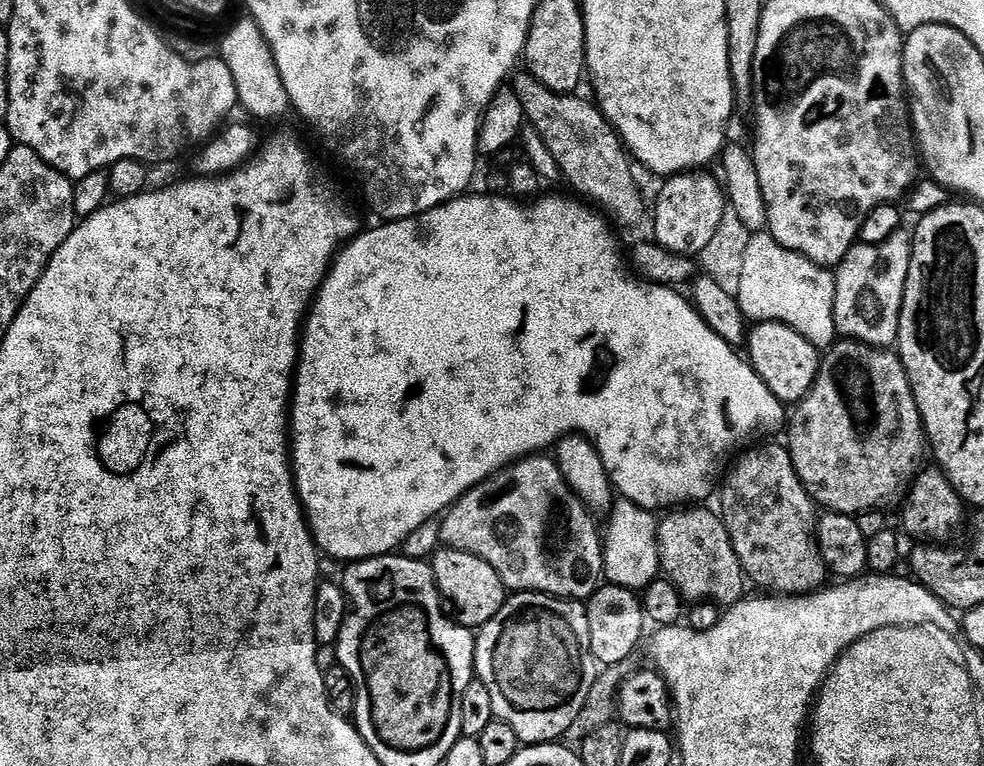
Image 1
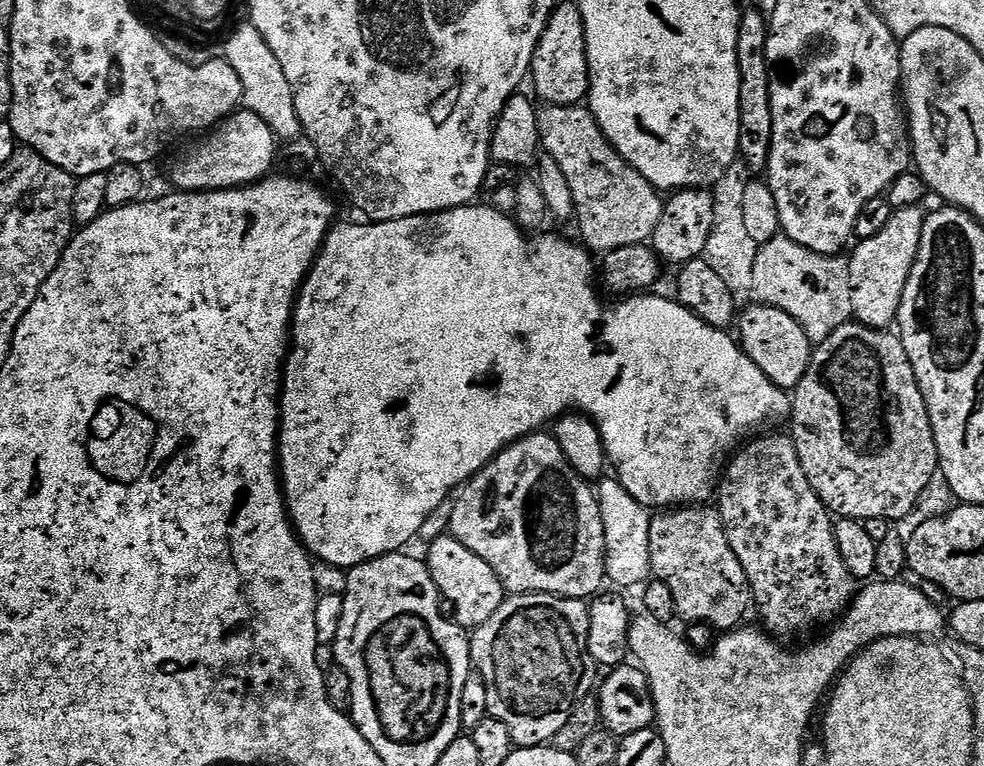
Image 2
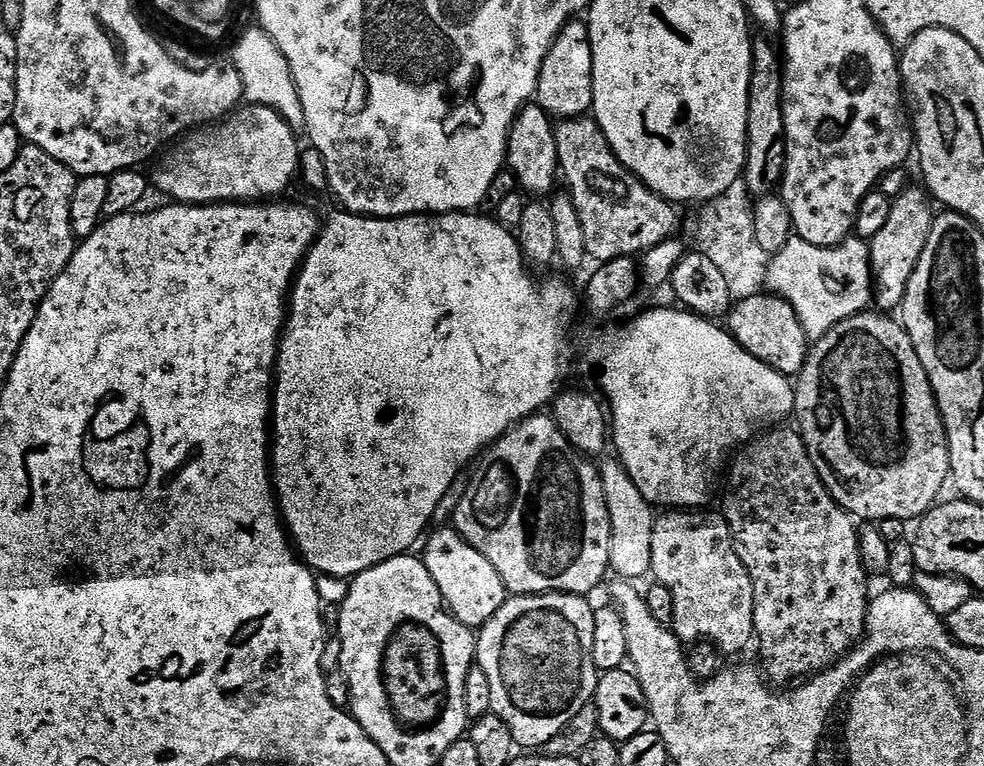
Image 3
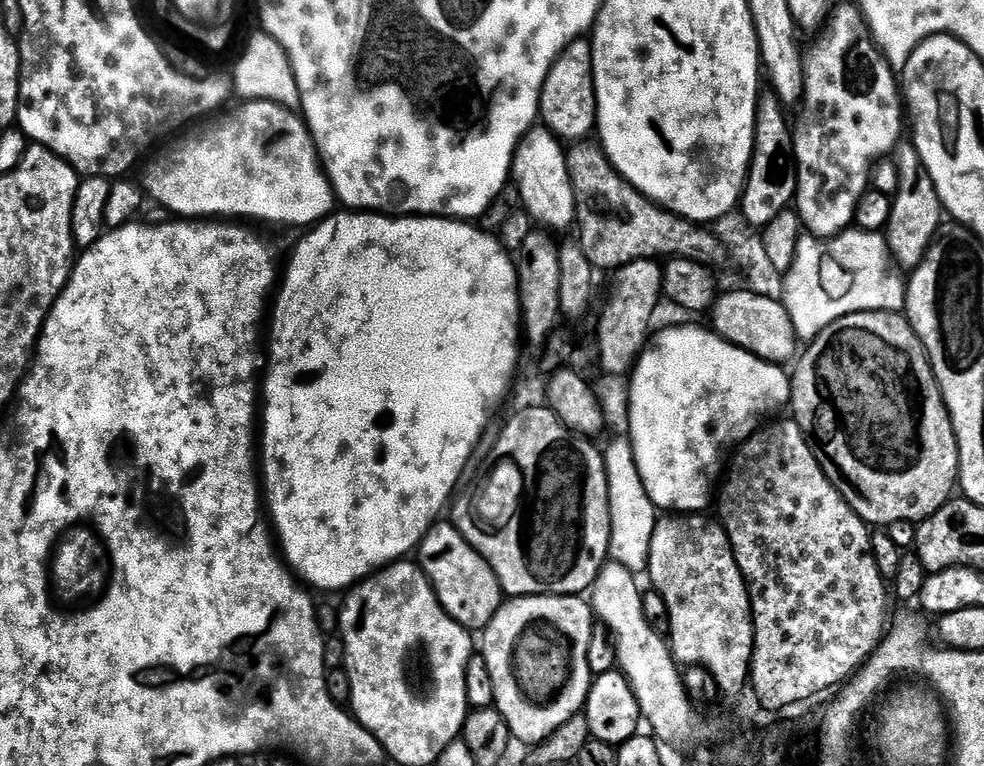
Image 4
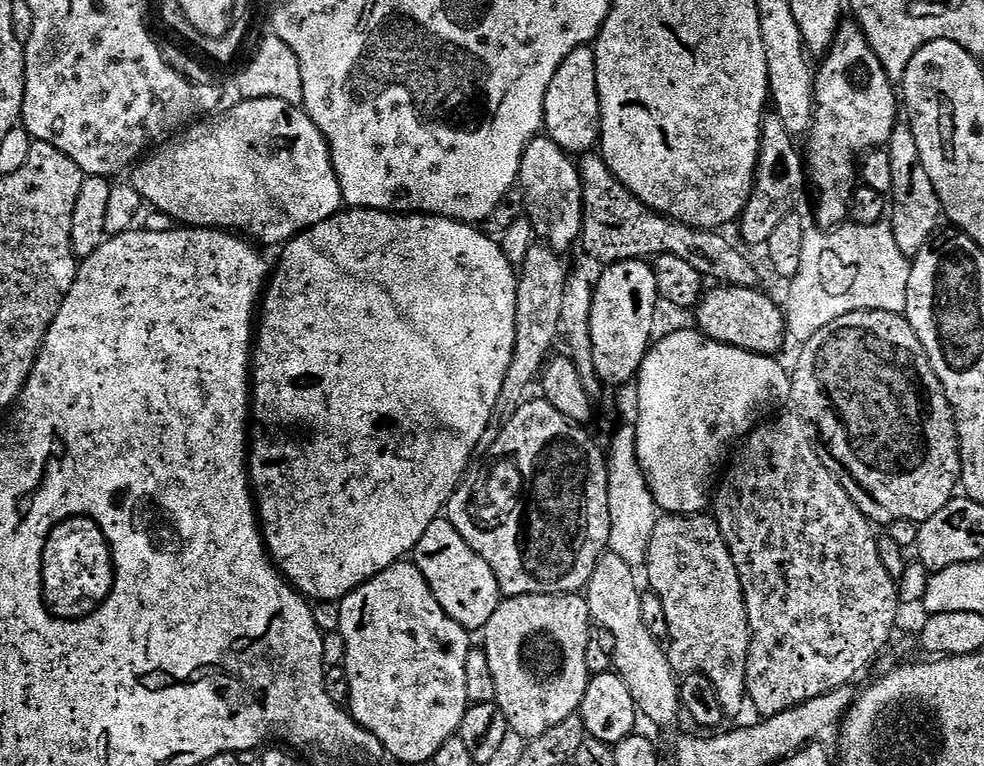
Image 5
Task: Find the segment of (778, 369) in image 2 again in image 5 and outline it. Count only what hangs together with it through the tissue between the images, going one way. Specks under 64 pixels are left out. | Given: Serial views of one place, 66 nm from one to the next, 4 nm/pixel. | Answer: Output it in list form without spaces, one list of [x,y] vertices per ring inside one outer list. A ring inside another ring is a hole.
[[[716,286],[712,293],[696,304],[694,313],[699,331],[719,341],[720,344],[729,344],[747,352],[755,352],[758,356],[777,355],[776,351],[784,344],[784,318],[771,295],[766,291],[759,292],[755,286],[733,288],[731,286]]]

